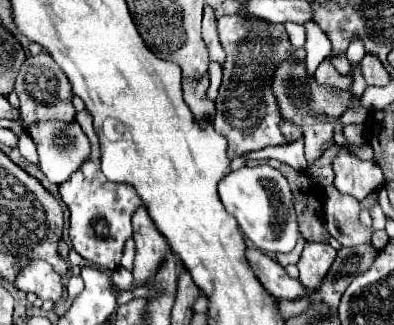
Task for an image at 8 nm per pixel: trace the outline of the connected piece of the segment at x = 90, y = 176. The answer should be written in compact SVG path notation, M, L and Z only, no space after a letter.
M82 110L76 114L76 122L88 136L92 152L90 158L72 174L72 178L60 184L60 196L70 208L70 240L74 250L82 258L114 270L120 266L124 242L132 238L132 214L142 202L138 202L138 196L134 194L134 190L130 190L130 186L114 184L104 178L100 170L100 146L98 136L92 128L92 116L86 110Z

